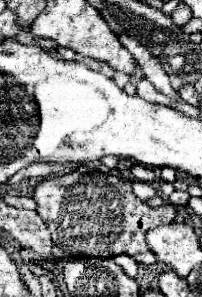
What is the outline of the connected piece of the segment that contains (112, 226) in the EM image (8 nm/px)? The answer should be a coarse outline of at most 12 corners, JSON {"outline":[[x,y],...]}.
{"outline":[[120,184],[36,186],[54,244],[74,258],[152,264],[144,236],[174,222]]}

